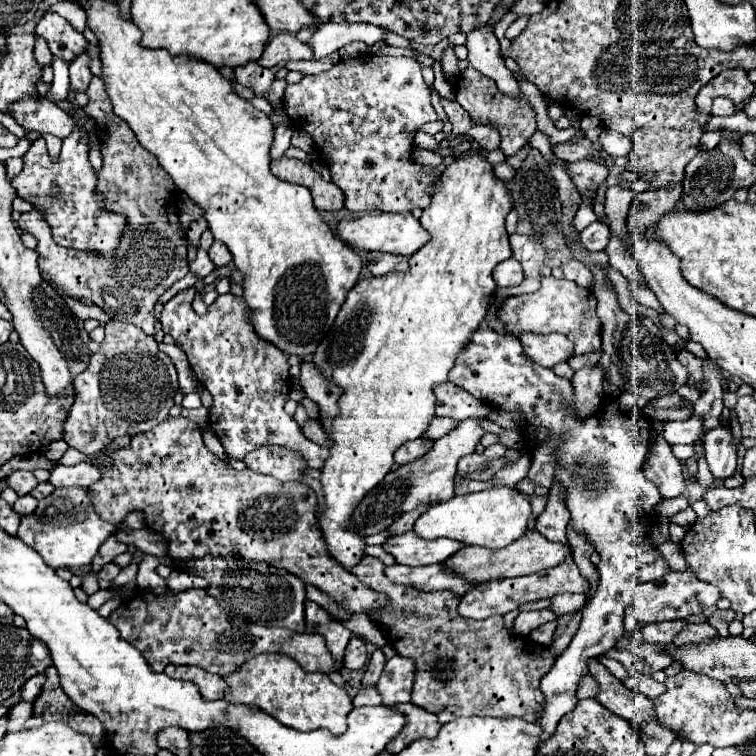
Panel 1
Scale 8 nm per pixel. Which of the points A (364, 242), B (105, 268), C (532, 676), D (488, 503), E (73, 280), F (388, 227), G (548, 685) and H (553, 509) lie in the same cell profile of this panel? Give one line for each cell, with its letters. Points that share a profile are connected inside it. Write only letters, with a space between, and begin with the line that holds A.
A F
B E
C
D
G
H

